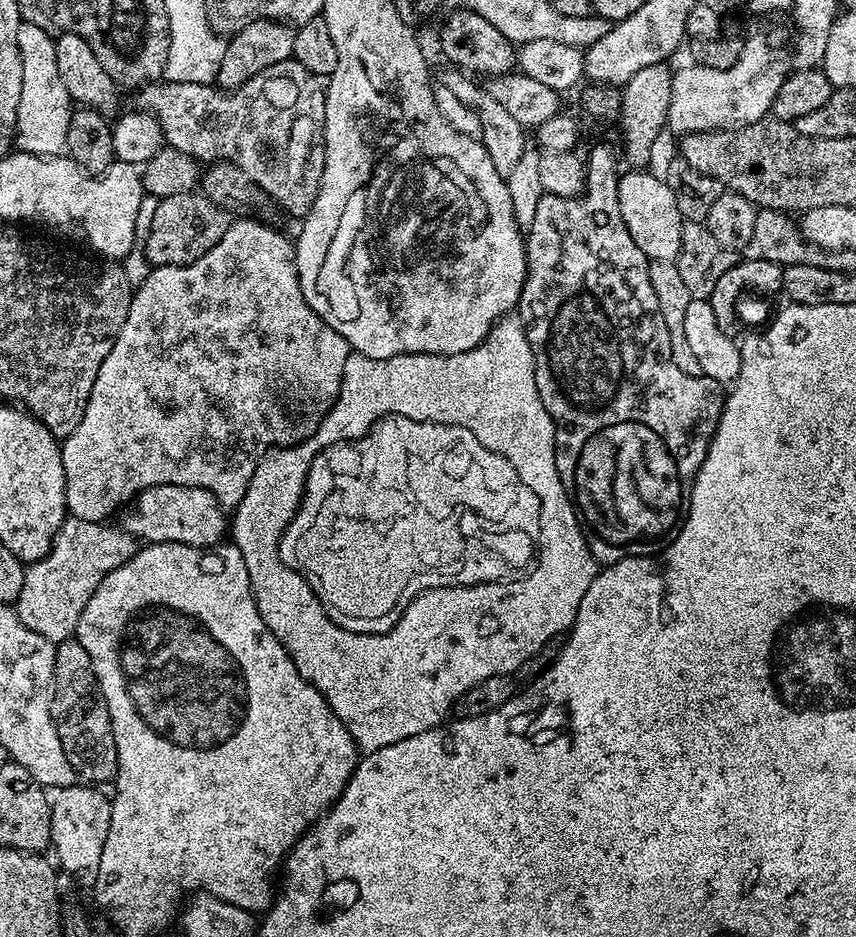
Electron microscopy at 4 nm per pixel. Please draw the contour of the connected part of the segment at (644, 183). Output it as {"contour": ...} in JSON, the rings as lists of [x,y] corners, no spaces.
{"contour":[[[628,170],[618,182],[618,210],[622,210],[622,222],[630,230],[630,238],[649,260],[675,260],[682,246],[682,230],[685,218],[678,210],[674,190],[667,179],[658,177],[652,170]]]}

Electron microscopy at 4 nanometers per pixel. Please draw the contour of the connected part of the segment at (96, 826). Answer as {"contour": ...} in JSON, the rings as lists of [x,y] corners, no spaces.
{"contour":[[[77,782],[69,788],[59,789],[51,797],[52,846],[59,867],[69,872],[80,884],[95,885],[98,878],[98,862],[102,859],[102,846],[106,846],[106,834],[110,830],[111,799],[103,796],[96,786]]]}

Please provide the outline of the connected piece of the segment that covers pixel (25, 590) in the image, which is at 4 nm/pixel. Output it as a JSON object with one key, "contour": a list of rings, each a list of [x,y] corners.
{"contour":[[[69,515],[56,531],[48,553],[25,567],[22,590],[14,607],[16,617],[26,630],[34,630],[34,634],[42,634],[42,638],[53,642],[69,639],[75,633],[78,618],[82,618],[82,610],[86,610],[86,602],[90,602],[106,574],[118,570],[138,551],[135,536],[123,527],[109,526],[106,522]]]}

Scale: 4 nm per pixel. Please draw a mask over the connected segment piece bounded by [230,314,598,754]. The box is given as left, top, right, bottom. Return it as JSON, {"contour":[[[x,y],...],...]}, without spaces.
{"contour":[[[509,314],[503,316],[501,320],[497,320],[486,334],[486,338],[482,343],[474,350],[466,350],[466,354],[431,356],[425,352],[419,352],[418,354],[402,354],[401,356],[386,358],[385,360],[350,354],[346,358],[345,370],[340,382],[339,397],[334,402],[332,411],[324,415],[324,420],[318,426],[314,437],[315,443],[318,442],[317,445],[320,446],[339,444],[341,440],[356,440],[360,436],[367,434],[372,429],[372,425],[376,421],[381,420],[383,416],[405,416],[415,420],[429,420],[435,424],[453,424],[454,426],[462,426],[466,430],[470,430],[470,434],[474,434],[474,438],[478,438],[478,442],[482,442],[482,446],[486,446],[486,450],[506,458],[506,462],[510,462],[510,466],[514,466],[514,470],[518,470],[518,478],[522,478],[522,482],[526,482],[526,486],[530,486],[530,490],[534,490],[534,494],[540,499],[538,563],[523,578],[499,584],[467,584],[457,588],[427,588],[426,591],[417,594],[413,600],[408,601],[408,605],[404,608],[404,613],[400,615],[400,620],[390,631],[383,632],[377,636],[362,634],[361,632],[348,632],[345,628],[340,628],[328,617],[328,613],[324,611],[319,598],[314,594],[312,587],[308,585],[308,580],[304,573],[296,572],[290,566],[286,566],[280,557],[280,539],[286,530],[286,526],[292,521],[294,514],[300,508],[300,500],[304,496],[308,471],[312,465],[312,459],[318,451],[317,445],[312,445],[312,442],[293,444],[265,454],[254,470],[254,478],[250,478],[250,486],[246,486],[246,494],[242,498],[242,502],[237,504],[231,513],[230,540],[242,554],[242,562],[246,562],[246,574],[250,574],[252,597],[256,600],[258,614],[262,614],[262,622],[266,622],[270,634],[274,634],[274,638],[288,651],[290,658],[300,672],[300,677],[310,681],[324,695],[330,710],[334,710],[336,717],[344,723],[346,730],[354,738],[356,747],[361,753],[367,754],[374,750],[382,750],[382,746],[394,746],[394,742],[402,742],[402,738],[414,738],[414,734],[422,734],[431,728],[440,727],[441,724],[449,719],[450,713],[455,709],[456,701],[460,699],[460,696],[466,694],[471,687],[478,686],[480,682],[485,682],[486,678],[493,678],[495,675],[519,673],[520,667],[526,661],[539,657],[541,655],[539,652],[559,632],[564,634],[571,629],[573,622],[576,620],[578,610],[582,606],[582,598],[586,595],[586,590],[590,590],[590,582],[594,582],[598,571],[598,561],[592,556],[592,551],[586,542],[582,526],[576,517],[576,508],[566,494],[566,486],[562,486],[562,478],[558,474],[558,466],[556,465],[556,423],[550,418],[546,406],[542,406],[542,398],[538,394],[538,386],[534,378],[535,369],[534,354],[530,350],[530,342],[524,333],[524,323],[520,321],[519,315],[516,314]]]}

